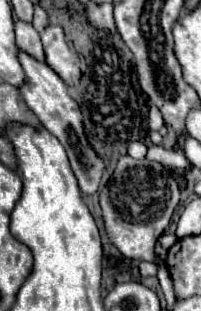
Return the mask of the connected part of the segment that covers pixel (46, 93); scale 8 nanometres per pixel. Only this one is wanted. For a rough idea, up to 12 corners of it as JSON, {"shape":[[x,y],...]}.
{"shape":[[19,52],[21,96],[65,146],[83,194],[105,160],[89,144],[79,104],[47,64]]}

